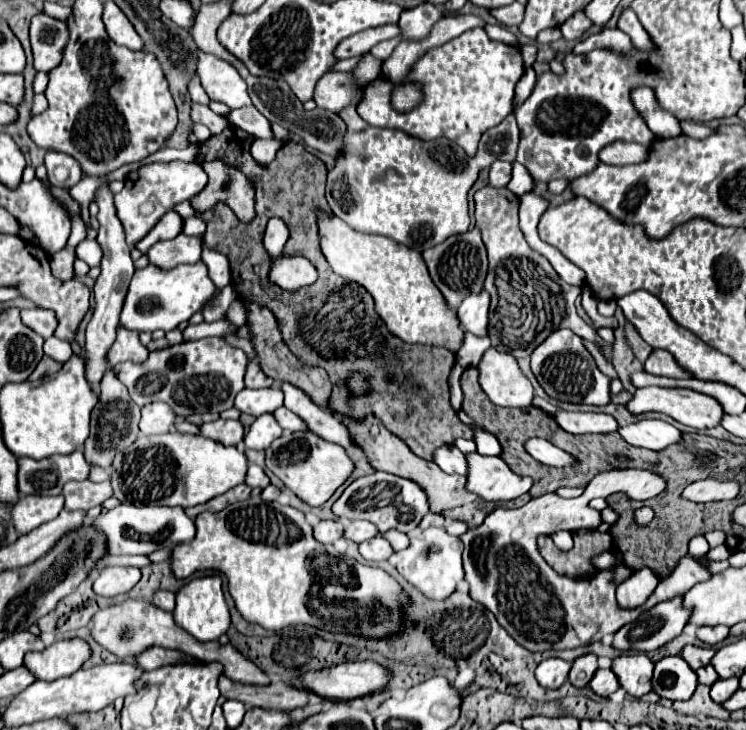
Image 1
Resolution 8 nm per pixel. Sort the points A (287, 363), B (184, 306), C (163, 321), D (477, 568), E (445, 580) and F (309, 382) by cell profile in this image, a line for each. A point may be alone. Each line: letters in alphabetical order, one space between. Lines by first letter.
A F
B C
D
E

